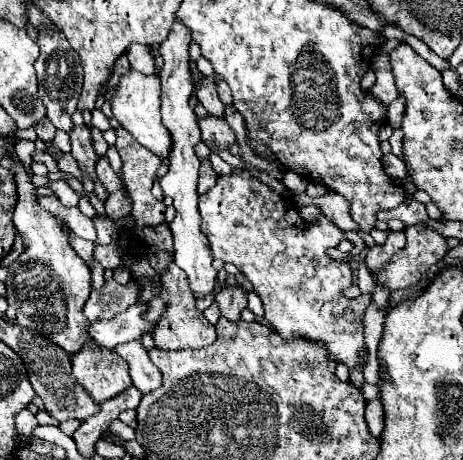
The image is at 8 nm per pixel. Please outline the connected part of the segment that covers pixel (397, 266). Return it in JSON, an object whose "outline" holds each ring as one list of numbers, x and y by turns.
{"outline":[[423,224,407,226,405,236,407,246,403,252,393,256,377,276,389,290,401,290,417,284,417,280,421,280,421,276,425,276,425,272,447,252,445,238]]}

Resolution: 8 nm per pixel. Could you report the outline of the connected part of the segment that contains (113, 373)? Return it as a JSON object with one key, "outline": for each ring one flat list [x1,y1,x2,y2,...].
{"outline":[[81,350,71,356,73,376,97,400,97,404,121,394,131,386,127,362,111,350]]}

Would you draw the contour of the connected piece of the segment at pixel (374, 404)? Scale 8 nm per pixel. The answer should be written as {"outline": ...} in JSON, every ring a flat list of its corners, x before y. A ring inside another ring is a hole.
{"outline":[[380,399,367,402,365,419,368,424,369,432,375,440,381,440,381,432,385,426,384,409]]}

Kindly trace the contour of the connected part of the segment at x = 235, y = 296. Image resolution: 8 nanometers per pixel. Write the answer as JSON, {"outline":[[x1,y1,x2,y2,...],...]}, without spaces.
{"outline":[[225,286,215,296,215,302,219,304,223,318,235,322,239,320,241,310,247,306,247,290,241,286]]}

